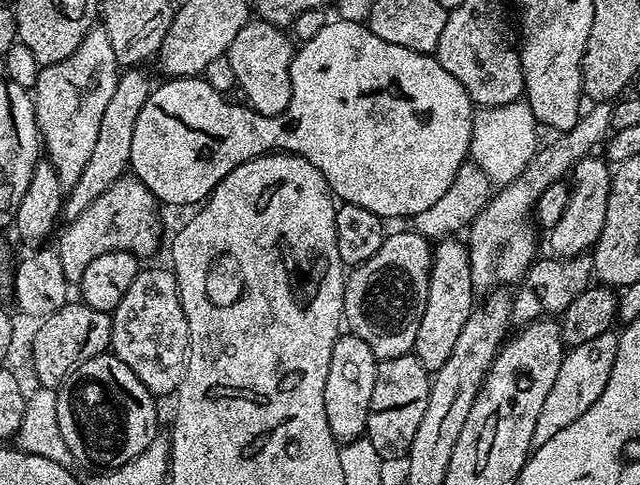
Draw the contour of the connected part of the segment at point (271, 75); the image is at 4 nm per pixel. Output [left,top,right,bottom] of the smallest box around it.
[226,19,293,117]

